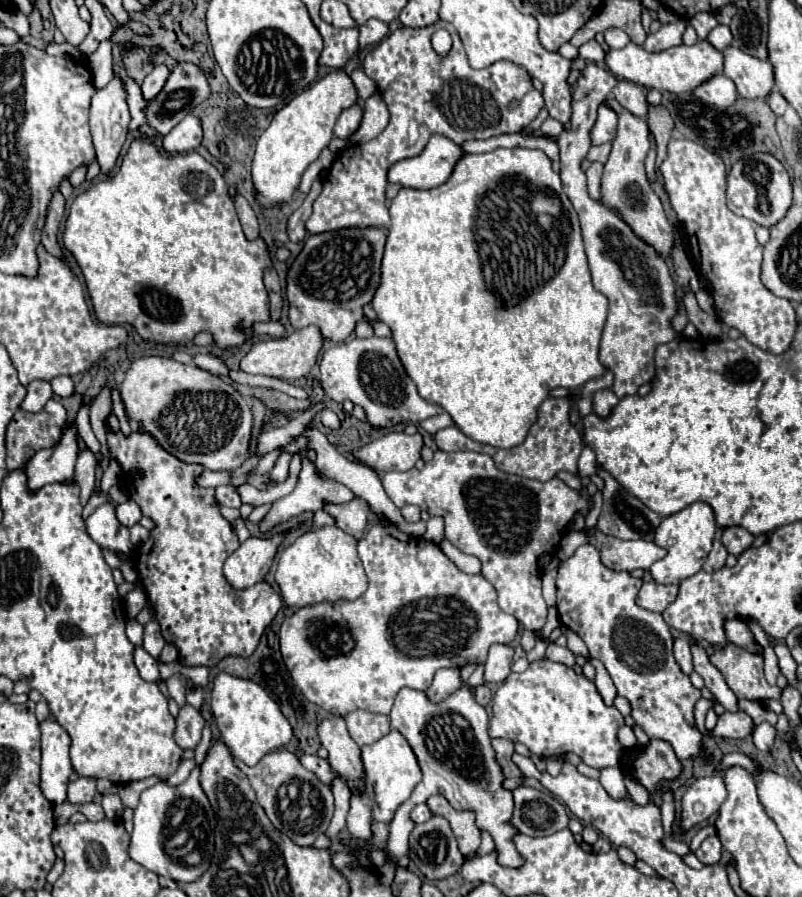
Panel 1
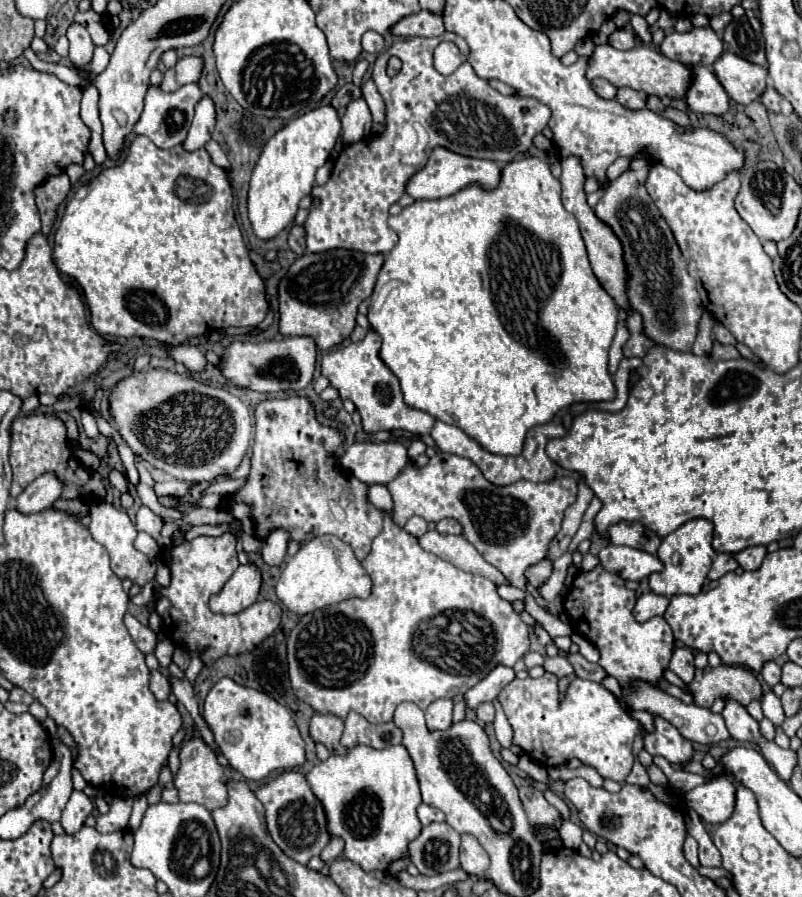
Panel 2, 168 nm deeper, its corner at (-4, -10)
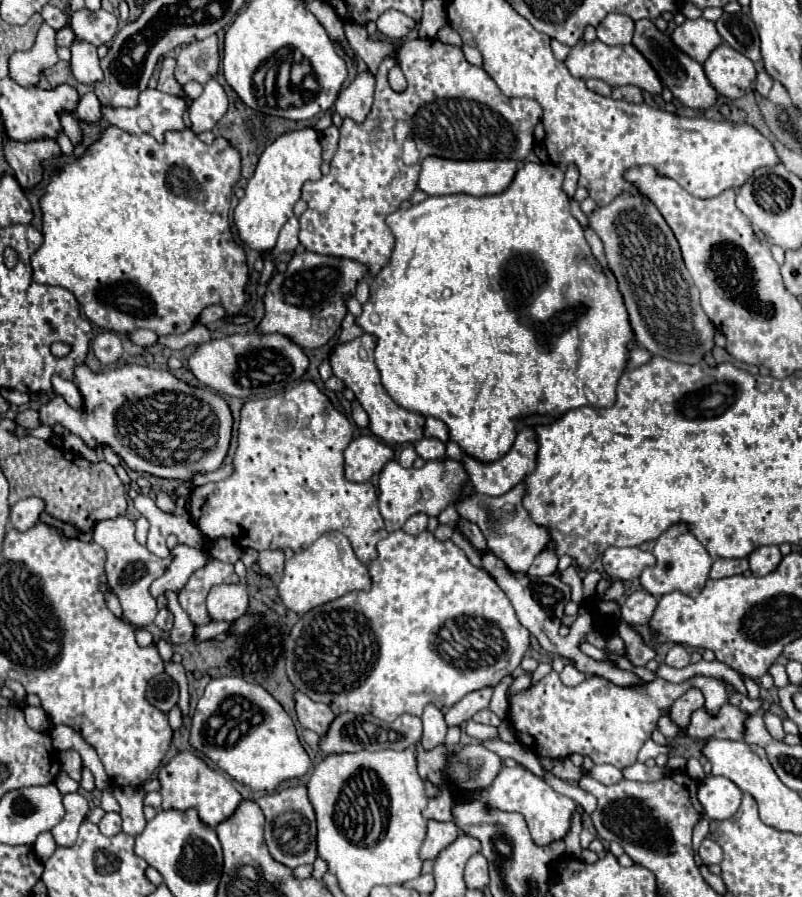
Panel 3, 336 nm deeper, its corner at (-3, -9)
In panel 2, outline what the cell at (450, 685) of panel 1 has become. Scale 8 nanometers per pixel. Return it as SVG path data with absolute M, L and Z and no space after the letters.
M438 699L426 709L428 731L444 731L452 725L452 699Z

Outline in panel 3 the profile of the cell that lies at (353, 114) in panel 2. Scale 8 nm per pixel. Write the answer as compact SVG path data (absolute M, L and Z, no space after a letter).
M369 72L359 74L347 88L341 90L335 102L335 112L341 118L351 118L353 122L365 122L373 106L373 88L375 78Z

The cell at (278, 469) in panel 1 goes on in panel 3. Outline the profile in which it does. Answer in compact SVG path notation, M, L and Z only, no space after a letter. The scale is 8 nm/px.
M305 380L299 386L271 398L247 400L241 410L239 448L233 462L235 472L227 480L205 484L191 492L191 516L197 528L209 540L225 536L233 538L241 548L253 548L259 552L269 548L291 548L293 552L301 552L321 534L337 530L349 538L355 556L363 564L369 564L377 556L375 544L387 536L387 530L377 508L373 484L355 484L345 478L343 450L349 446L351 438L351 422L331 406L329 398L313 382Z

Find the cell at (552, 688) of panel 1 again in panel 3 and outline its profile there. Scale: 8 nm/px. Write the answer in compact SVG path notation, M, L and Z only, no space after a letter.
M557 672L547 674L535 686L509 696L509 718L515 732L525 738L521 742L541 758L567 758L575 752L589 756L595 764L613 764L623 770L637 762L637 752L651 732L659 716L667 714L671 704L689 688L699 688L705 696L705 708L711 714L727 702L725 686L707 676L695 676L683 684L671 684L663 678L643 684L641 688L619 688L599 676L589 676L581 684L567 688Z

